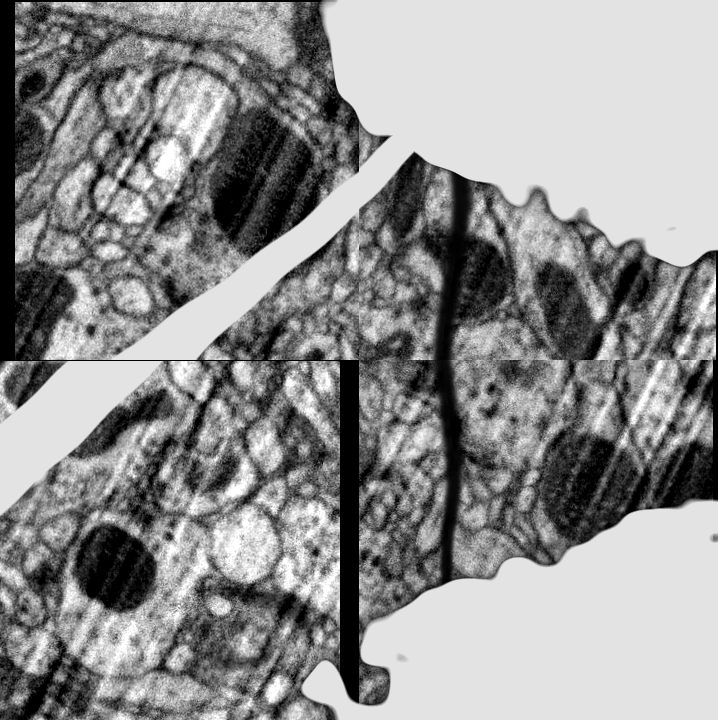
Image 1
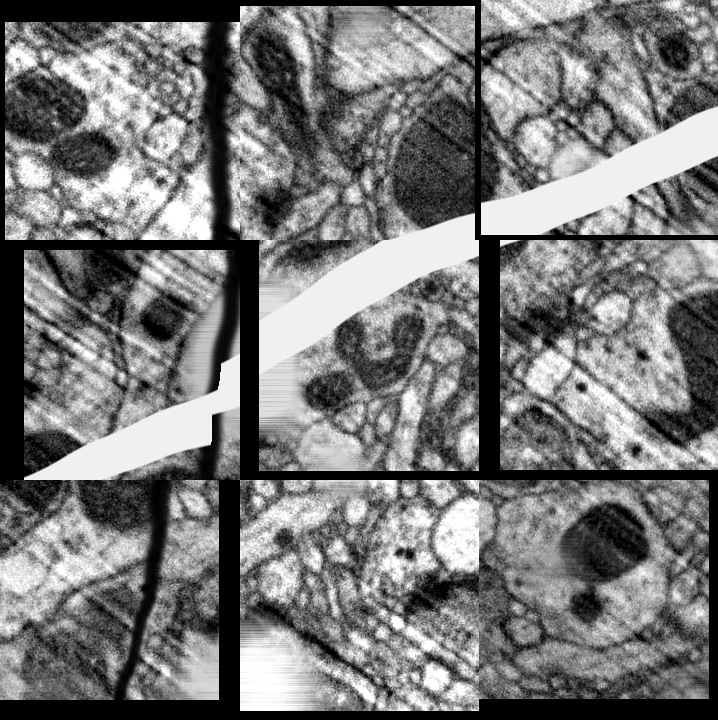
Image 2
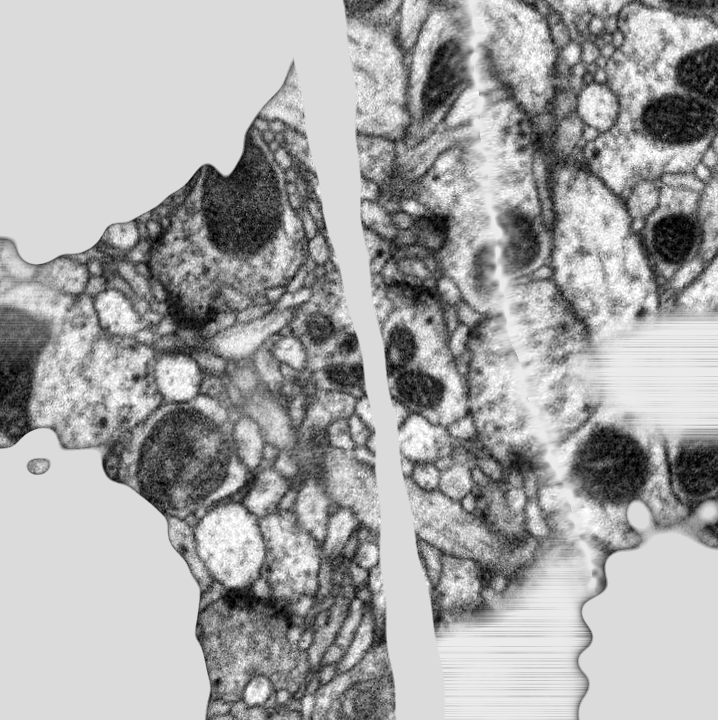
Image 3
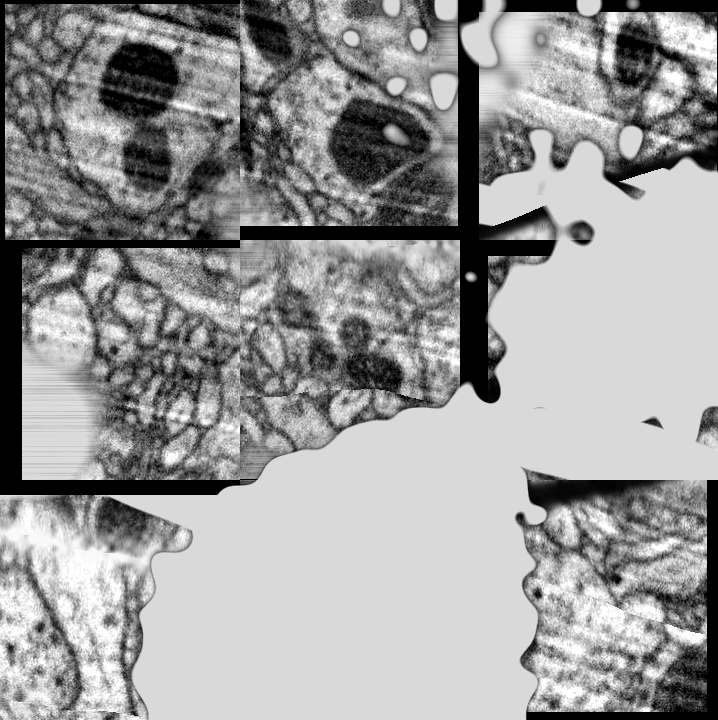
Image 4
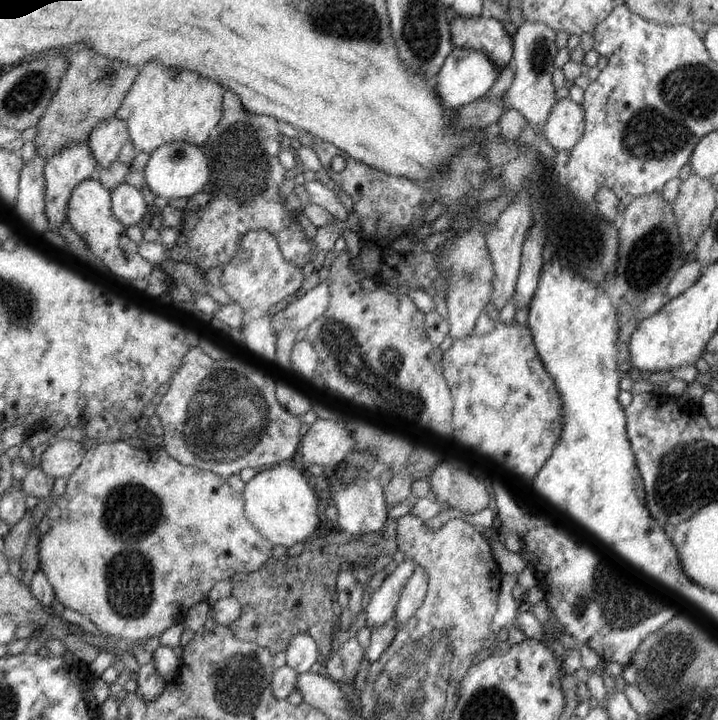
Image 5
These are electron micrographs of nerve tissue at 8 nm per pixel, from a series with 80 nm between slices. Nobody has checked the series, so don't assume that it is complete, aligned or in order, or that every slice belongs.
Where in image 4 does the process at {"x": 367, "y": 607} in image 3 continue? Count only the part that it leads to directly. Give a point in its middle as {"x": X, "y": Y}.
{"x": 174, "y": 452}

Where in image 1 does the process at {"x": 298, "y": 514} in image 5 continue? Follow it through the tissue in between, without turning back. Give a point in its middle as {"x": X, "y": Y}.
{"x": 245, "y": 545}

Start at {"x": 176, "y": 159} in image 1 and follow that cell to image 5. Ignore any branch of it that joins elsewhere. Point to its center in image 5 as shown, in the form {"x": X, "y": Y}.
{"x": 178, "y": 170}

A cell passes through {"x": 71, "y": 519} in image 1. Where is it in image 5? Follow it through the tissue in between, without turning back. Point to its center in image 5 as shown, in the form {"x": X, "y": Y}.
{"x": 61, "y": 460}

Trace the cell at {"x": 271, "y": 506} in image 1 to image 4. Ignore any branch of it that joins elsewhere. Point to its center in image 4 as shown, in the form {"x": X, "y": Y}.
{"x": 106, "y": 266}

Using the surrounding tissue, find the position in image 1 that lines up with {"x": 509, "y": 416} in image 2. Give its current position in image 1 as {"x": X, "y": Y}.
{"x": 237, "y": 418}

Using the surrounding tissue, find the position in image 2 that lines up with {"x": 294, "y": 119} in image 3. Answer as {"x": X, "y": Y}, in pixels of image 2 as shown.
{"x": 374, "y": 86}

